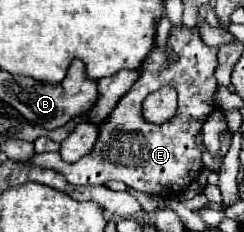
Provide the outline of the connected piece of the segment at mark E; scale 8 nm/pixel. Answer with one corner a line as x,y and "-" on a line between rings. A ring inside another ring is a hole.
173,27
169,35
169,47
177,53
177,61
167,63
163,49
153,49
143,69
139,69
139,79
119,99
111,115
103,123
99,123
99,139
91,153
87,153
77,163
61,161
59,153
35,153
27,163
53,169
65,175
71,185
105,185
107,181
117,179
123,181
127,187
143,193
159,197
179,195
181,189
193,183
203,169
201,149
195,145
195,135
201,131
203,121
215,111
211,99
217,91
217,83
213,77
213,71
217,67
217,49
203,45
197,27
-
165,85
177,91
179,107
175,117
161,125
155,125
143,119
139,103
143,105
143,99
149,93

